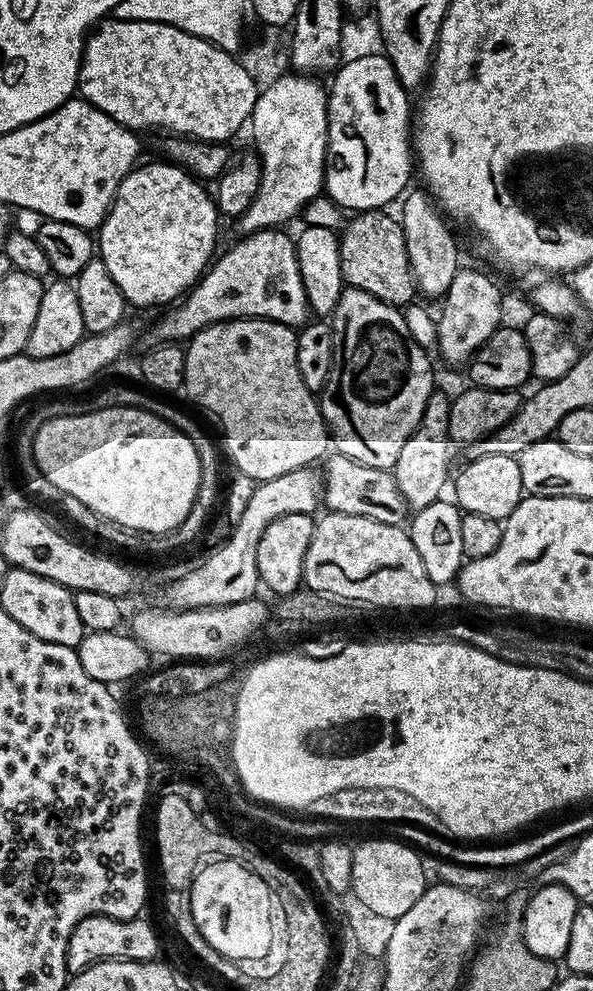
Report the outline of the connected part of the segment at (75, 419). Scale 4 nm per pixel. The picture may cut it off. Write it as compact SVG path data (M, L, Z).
M107 408L106 410L93 410L77 416L59 416L53 420L48 420L36 431L32 441L32 449L36 455L36 465L40 467L42 474L46 474L46 478L50 482L54 482L54 486L58 490L78 498L78 502L82 502L102 518L121 524L124 528L132 528L136 532L173 532L186 518L186 514L190 514L200 489L202 479L200 460L202 460L202 456L201 453L197 452L196 445L192 444L190 438L185 436L183 432L174 430L167 422L158 419L154 414L144 412L141 408Z

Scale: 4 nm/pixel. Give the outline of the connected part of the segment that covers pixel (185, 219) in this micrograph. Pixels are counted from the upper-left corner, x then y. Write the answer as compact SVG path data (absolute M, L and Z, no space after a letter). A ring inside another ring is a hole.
M141 163L125 176L112 199L108 217L98 229L98 259L106 262L106 270L110 270L110 278L118 282L118 290L122 290L125 301L140 308L152 308L155 304L168 306L179 301L204 275L217 251L218 209L209 189L207 192L204 189L207 187L183 167L163 163Z

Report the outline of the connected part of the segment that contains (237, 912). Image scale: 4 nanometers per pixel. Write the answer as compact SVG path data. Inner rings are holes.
M220 858L215 861L217 864L211 862L205 863L203 867L197 871L195 878L190 885L190 891L187 893L188 900L186 900L187 907L192 909L194 914L194 922L198 926L198 930L202 934L202 938L206 938L206 942L214 950L218 950L218 954L222 954L227 960L235 960L237 962L245 962L244 960L260 960L272 948L272 896L274 900L273 889L266 886L266 882L262 878L258 878L258 874L252 869L247 868L241 861L231 858Z

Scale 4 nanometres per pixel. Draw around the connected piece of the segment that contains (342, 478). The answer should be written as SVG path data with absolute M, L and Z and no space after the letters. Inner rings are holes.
M339 454L327 457L322 468L322 504L328 512L354 514L362 518L374 518L374 522L387 524L405 523L410 509L398 490L398 482L387 468L366 466ZM328 464L328 465L327 465ZM404 515L405 520L404 520Z

